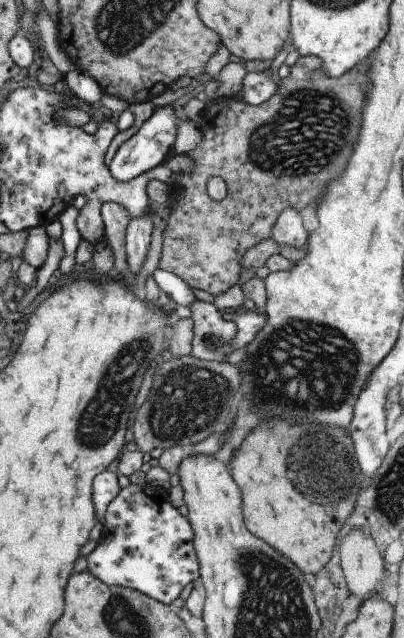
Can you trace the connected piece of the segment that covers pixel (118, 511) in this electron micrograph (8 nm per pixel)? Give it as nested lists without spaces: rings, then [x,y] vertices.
[[[147,483],[138,486],[129,484],[126,489],[120,489],[107,504],[104,523],[99,526],[97,536],[102,541],[99,544],[97,541],[95,548],[86,557],[87,571],[104,584],[129,588],[159,603],[170,605],[173,599],[177,599],[181,589],[200,575],[193,547],[192,527],[187,518],[182,517],[169,501],[168,490]]]

